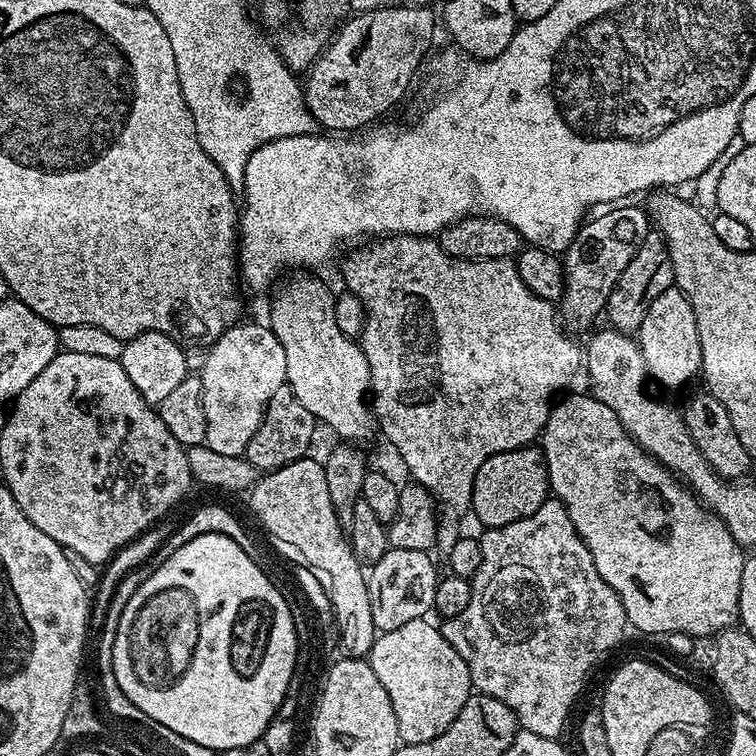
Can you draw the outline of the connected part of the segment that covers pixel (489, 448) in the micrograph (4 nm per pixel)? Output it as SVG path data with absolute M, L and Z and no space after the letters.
M386 236L373 239L369 244L372 244L369 248L354 253L345 262L343 287L355 294L364 307L364 329L358 343L366 354L366 366L370 366L370 403L373 412L376 413L379 435L385 436L392 443L393 450L408 467L408 472L412 475L409 477L432 493L439 516L436 544L446 550L454 546L456 539L462 535L460 519L469 515L472 483L474 474L478 474L478 466L482 466L482 462L486 462L486 458L494 454L526 448L535 445L541 439L554 401L565 391L563 388L571 382L572 375L579 368L581 371L582 348L567 336L569 333L562 327L562 317L557 305L551 300L538 298L538 294L534 294L528 289L526 282L522 282L522 274L516 268L515 259L459 260L447 256L439 239L430 236Z

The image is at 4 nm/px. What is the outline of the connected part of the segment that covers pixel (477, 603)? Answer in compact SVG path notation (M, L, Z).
M546 499L534 514L519 519L518 522L512 522L504 528L485 529L482 534L479 537L482 563L471 579L470 606L466 606L460 614L449 616L443 621L444 637L446 642L450 642L450 646L454 646L454 650L458 650L458 654L462 654L462 662L466 662L470 670L472 687L479 695L498 698L498 702L510 706L510 710L516 715L517 725L523 731L551 740L563 737L564 727L568 724L568 715L571 714L572 707L575 706L576 699L579 698L580 691L584 688L584 679L587 678L588 671L599 662L600 656L606 655L623 638L624 628L629 627L628 616L624 612L618 594L614 594L612 587L598 574L597 567L594 566L593 555L590 554L589 548L574 529L568 508L560 500Z

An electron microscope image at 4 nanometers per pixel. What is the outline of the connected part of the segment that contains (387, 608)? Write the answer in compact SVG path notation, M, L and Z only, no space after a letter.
M389 547L388 552L371 565L367 573L368 593L370 615L374 618L377 633L397 631L400 626L406 626L406 622L423 620L433 611L438 573L430 557L428 552L422 550Z

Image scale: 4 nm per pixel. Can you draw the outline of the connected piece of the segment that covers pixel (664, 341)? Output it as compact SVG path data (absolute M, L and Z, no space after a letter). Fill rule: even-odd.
M673 286L667 288L654 302L650 302L650 310L646 310L646 318L642 318L642 326L638 333L640 353L649 377L657 380L664 388L680 388L692 379L697 379L702 362L702 346L698 342L698 322L694 322L694 310L690 310L690 302Z

